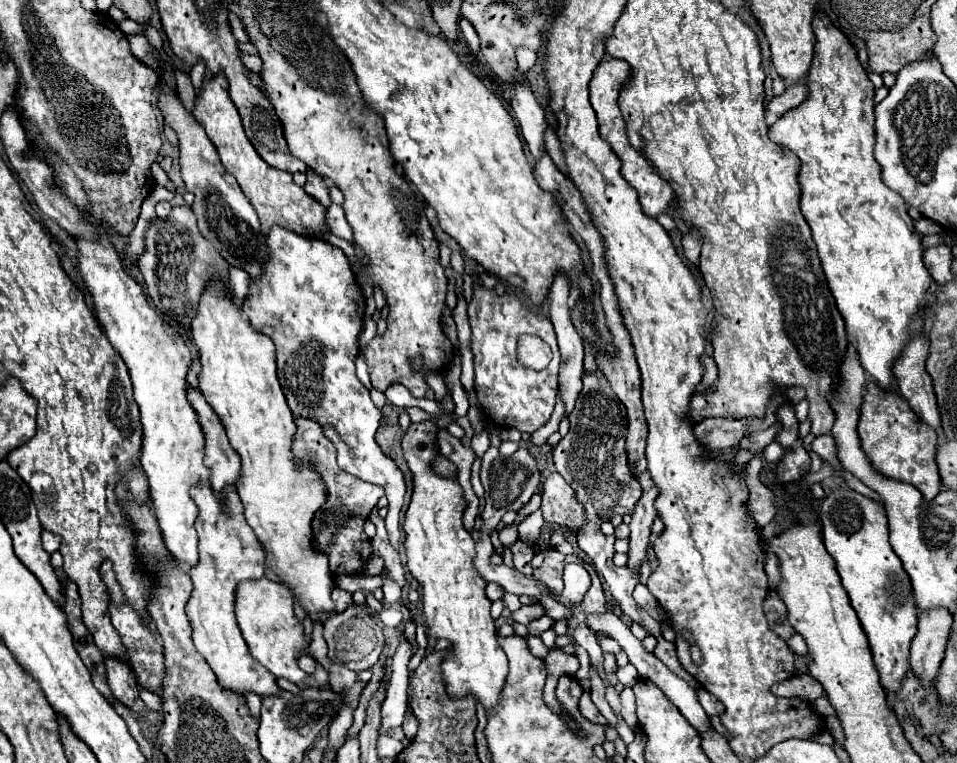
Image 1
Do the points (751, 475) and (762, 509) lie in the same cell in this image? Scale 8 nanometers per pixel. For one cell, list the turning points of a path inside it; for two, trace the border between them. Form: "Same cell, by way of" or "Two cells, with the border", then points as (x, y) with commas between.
Same cell, by way of (763, 499)

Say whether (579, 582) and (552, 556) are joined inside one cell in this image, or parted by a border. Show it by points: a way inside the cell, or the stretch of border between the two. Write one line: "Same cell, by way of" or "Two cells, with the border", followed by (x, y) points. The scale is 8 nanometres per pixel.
Two cells, with the border (546, 587), (559, 593), (564, 586), (563, 571), (565, 566), (570, 563), (585, 566)

